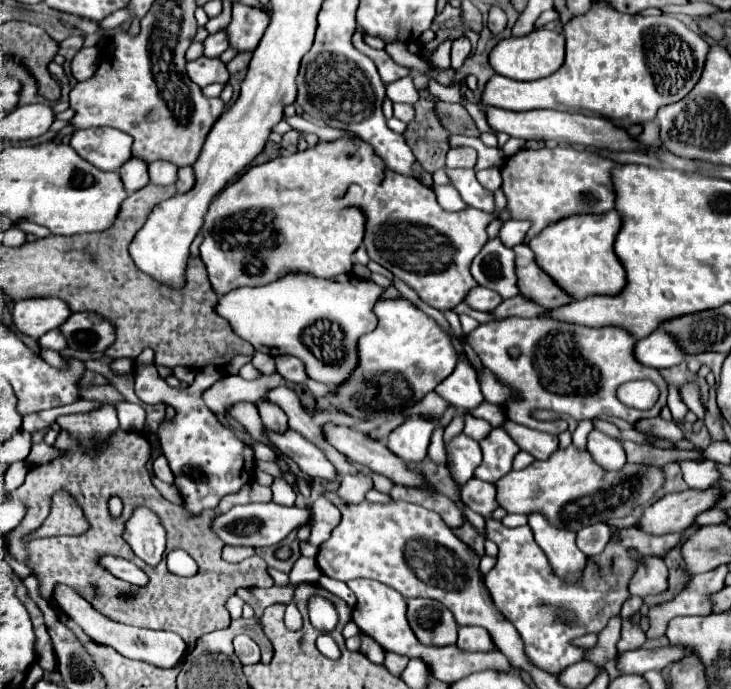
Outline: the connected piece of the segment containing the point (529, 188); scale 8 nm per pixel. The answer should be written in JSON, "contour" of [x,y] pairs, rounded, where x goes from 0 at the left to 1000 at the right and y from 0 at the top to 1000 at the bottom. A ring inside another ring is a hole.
{"contour":[[[741,213],[711,216],[695,228],[684,242],[687,277],[692,283],[692,306],[700,318],[725,321],[728,329],[717,344],[717,356],[725,353],[750,327],[780,312],[824,312],[840,303],[840,271],[834,263],[834,245],[840,237],[810,219],[791,219],[782,213]]]}

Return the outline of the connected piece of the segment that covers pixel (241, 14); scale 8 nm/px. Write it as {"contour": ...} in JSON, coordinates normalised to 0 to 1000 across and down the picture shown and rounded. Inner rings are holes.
{"contour":[[[320,4],[317,30],[309,39],[315,68],[323,74],[347,74],[369,33],[369,25],[347,10]]]}

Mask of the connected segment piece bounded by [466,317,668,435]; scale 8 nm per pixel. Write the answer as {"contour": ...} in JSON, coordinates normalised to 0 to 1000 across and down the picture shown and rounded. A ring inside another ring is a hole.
{"contour":[[[706,460],[657,469],[648,480],[637,486],[637,498],[648,504],[663,533],[679,538],[679,547],[687,556],[709,565],[709,579],[698,582],[692,591],[695,608],[736,626],[766,631],[777,623],[777,614],[772,608],[736,611],[728,605],[731,594],[761,597],[769,602],[780,602],[788,611],[813,608],[832,599],[859,614],[870,614],[881,605],[897,605],[911,588],[914,565],[908,550],[903,547],[900,536],[881,533],[867,521],[865,504],[870,492],[865,492],[865,486],[851,478],[807,478],[780,469],[761,469],[758,463]],[[700,504],[711,507],[709,518],[700,518],[695,512],[695,507]],[[870,550],[889,550],[903,565],[903,582],[886,597],[856,591],[843,576],[845,559]]]}

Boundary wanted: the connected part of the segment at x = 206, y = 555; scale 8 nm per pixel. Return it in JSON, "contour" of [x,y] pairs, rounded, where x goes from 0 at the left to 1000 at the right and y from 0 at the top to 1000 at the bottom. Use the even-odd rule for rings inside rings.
{"contour":[[[164,623],[134,657],[120,657],[115,652],[107,652],[104,646],[107,643],[101,643],[101,637],[90,626],[82,626],[74,649],[82,652],[85,660],[63,675],[44,678],[36,689],[36,698],[19,716],[11,718],[30,724],[38,736],[36,753],[30,759],[36,765],[33,771],[47,768],[49,759],[57,759],[63,753],[68,742],[68,724],[77,713],[93,713],[115,742],[118,756],[123,759],[123,768],[112,776],[44,782],[38,791],[30,791],[27,806],[33,808],[33,814],[38,814],[36,820],[44,826],[44,835],[55,843],[57,866],[68,864],[77,846],[88,846],[104,855],[137,890],[148,893],[150,898],[159,898],[161,904],[238,916],[254,930],[254,936],[265,936],[274,927],[274,922],[295,913],[309,913],[315,907],[315,893],[306,881],[306,872],[326,852],[375,849],[364,829],[364,814],[358,808],[347,806],[323,820],[309,817],[301,808],[306,788],[301,788],[301,782],[295,782],[295,776],[290,776],[287,771],[287,759],[295,750],[293,742],[279,742],[279,747],[260,750],[246,733],[238,733],[219,718],[219,713],[208,704],[208,695],[200,684],[200,669],[205,663],[205,646],[200,634],[189,628],[172,628]],[[153,718],[161,718],[170,730],[170,742],[161,756],[153,756],[148,747],[148,724]],[[189,736],[202,736],[219,750],[219,756],[227,765],[227,800],[235,800],[238,794],[249,794],[252,800],[257,800],[274,823],[271,835],[233,835],[224,811],[219,820],[202,823],[183,806],[183,800],[170,785],[167,774],[172,756]],[[142,806],[156,806],[186,817],[202,835],[205,843],[197,852],[189,852],[156,837],[137,820],[137,808]]]}

